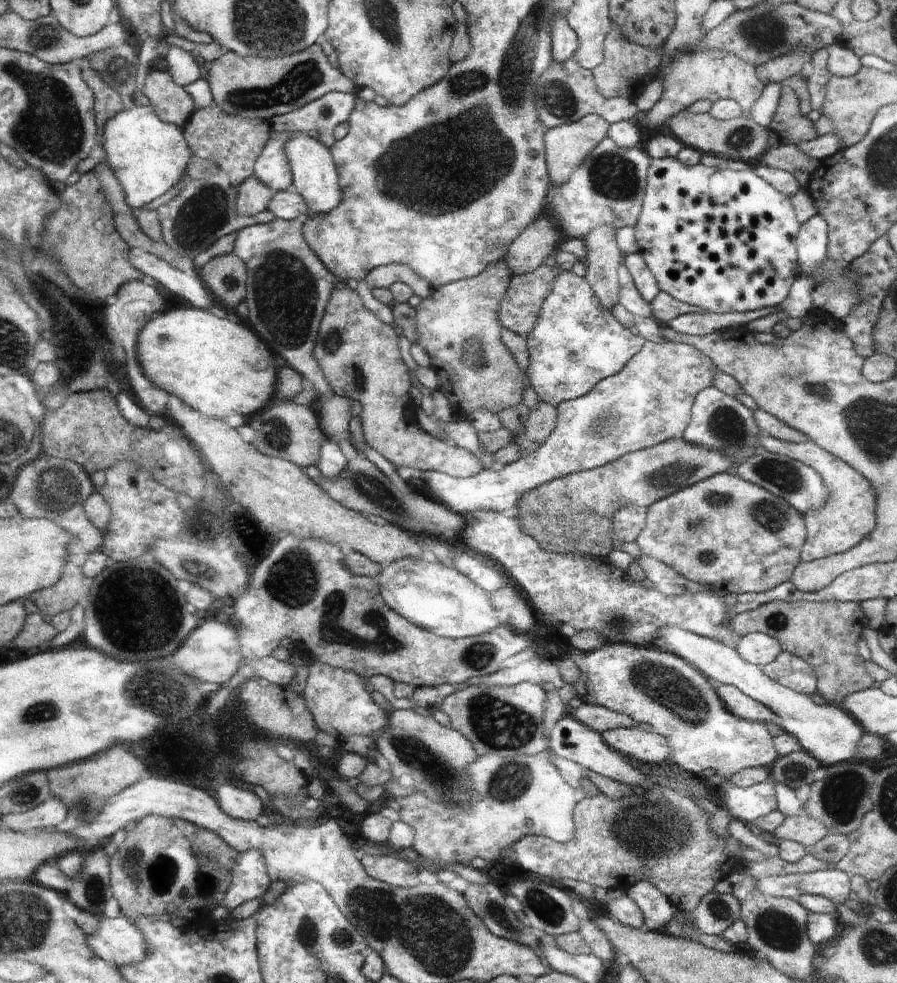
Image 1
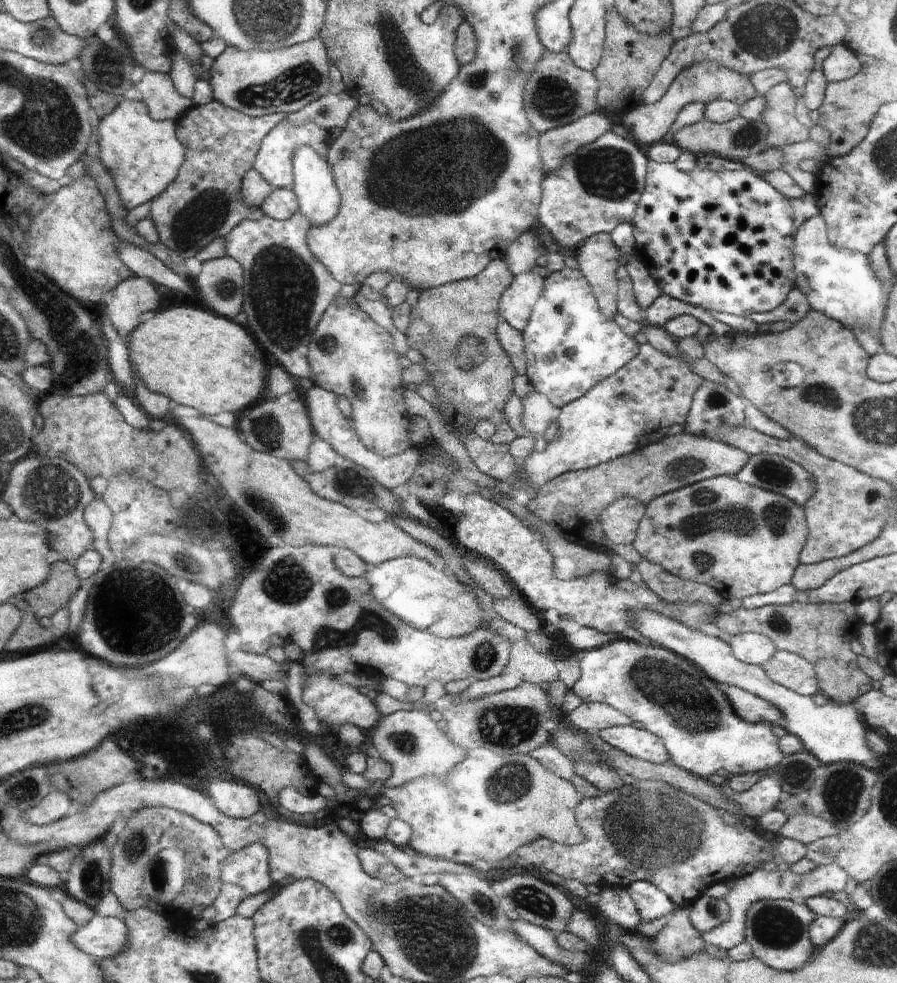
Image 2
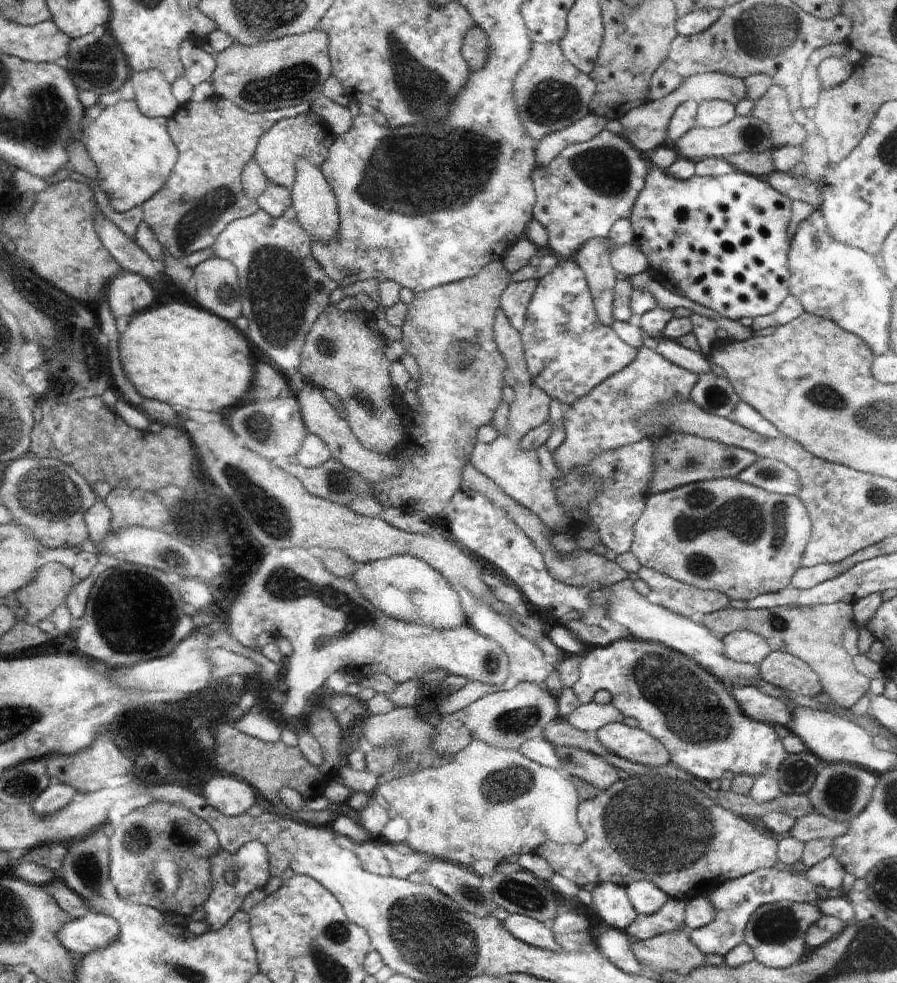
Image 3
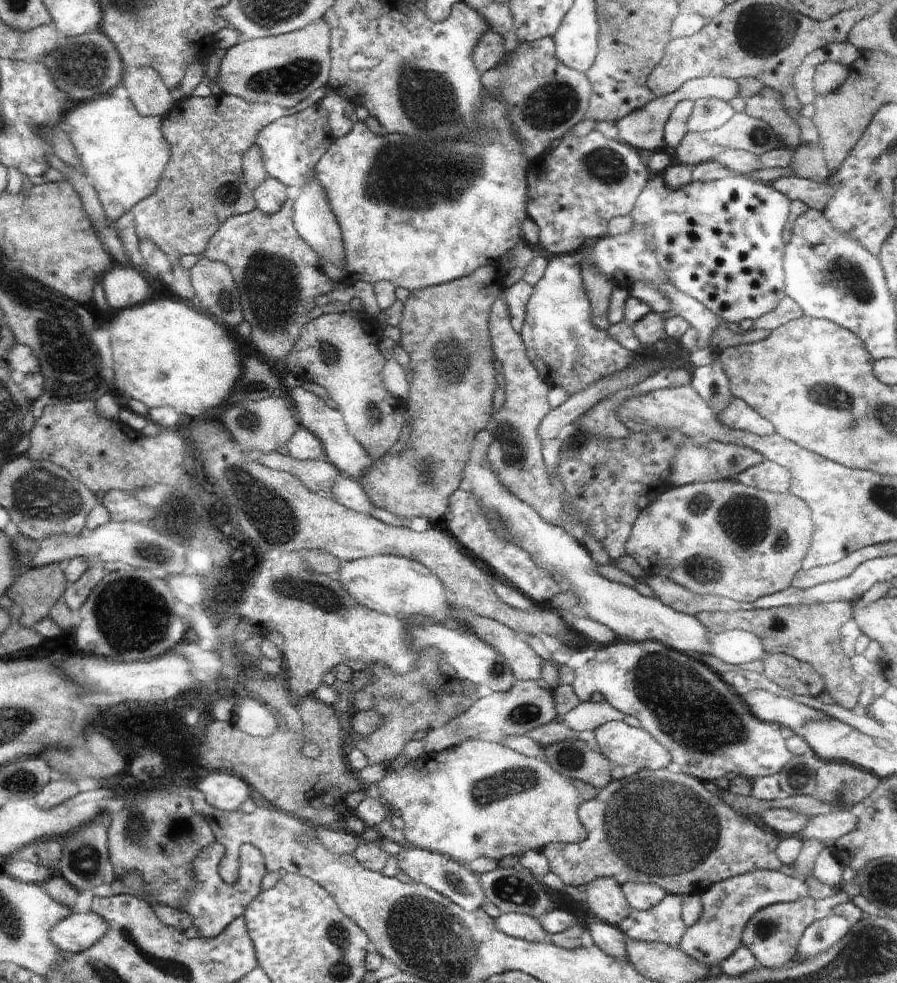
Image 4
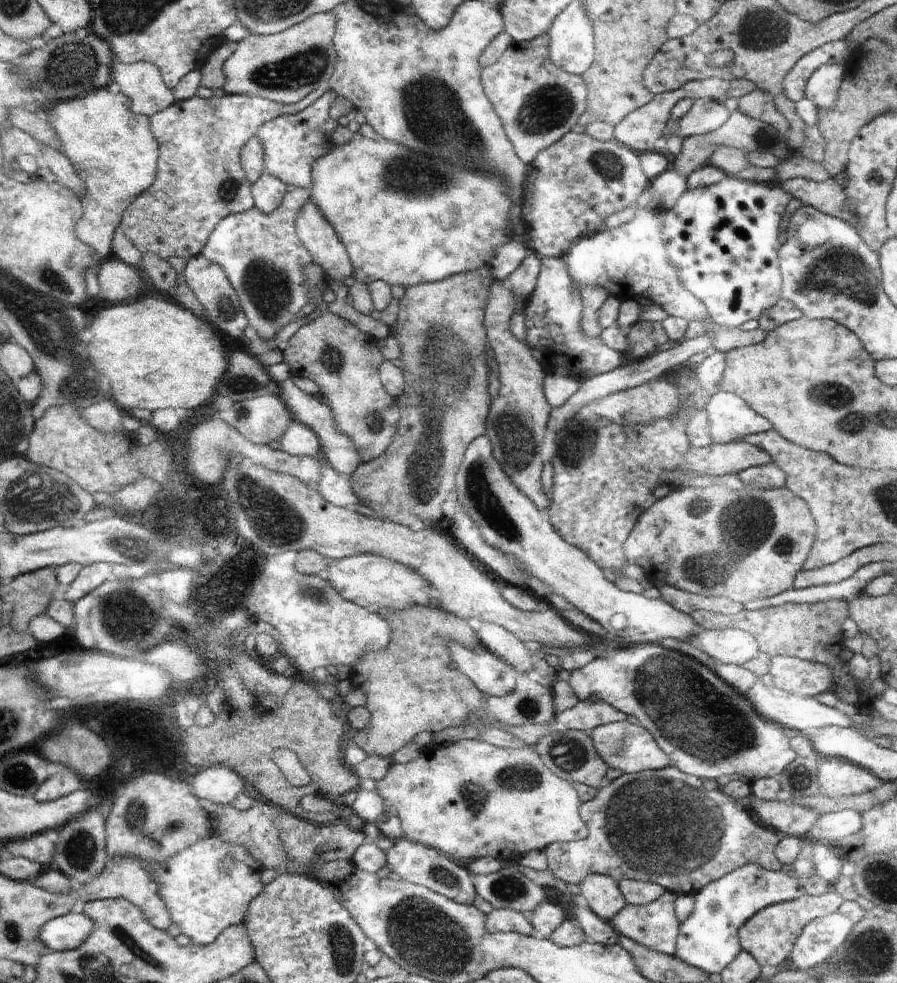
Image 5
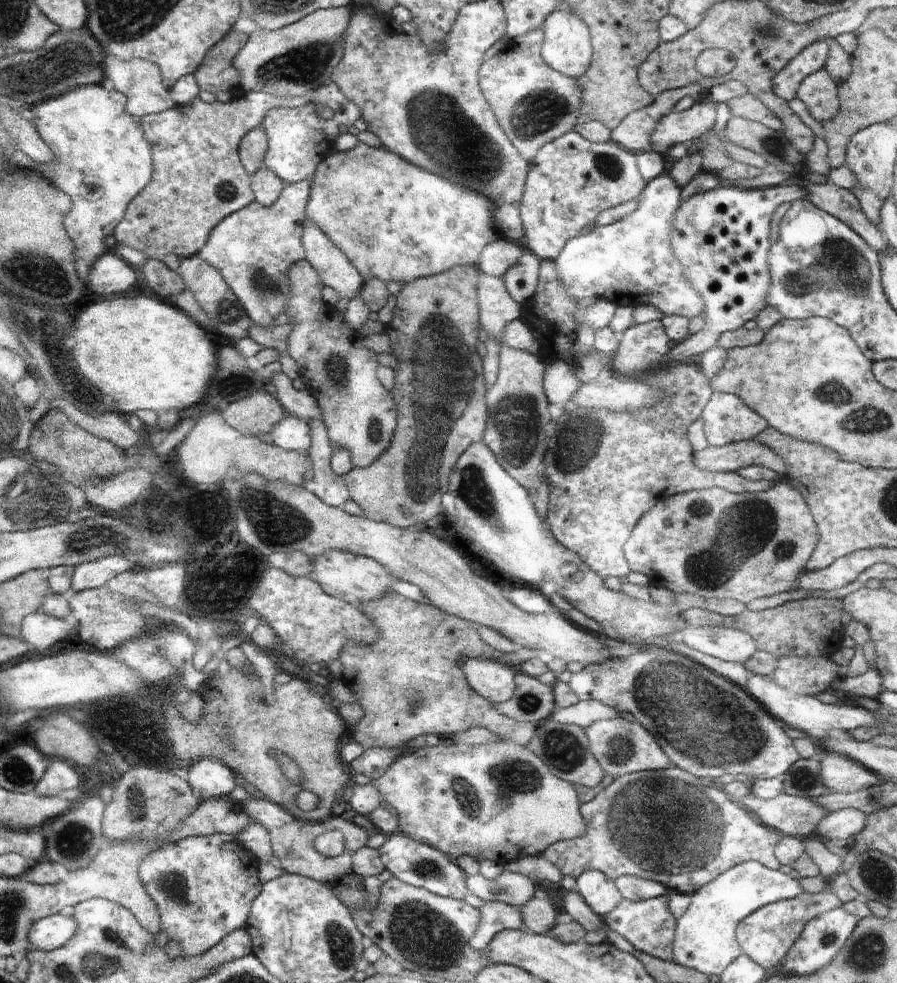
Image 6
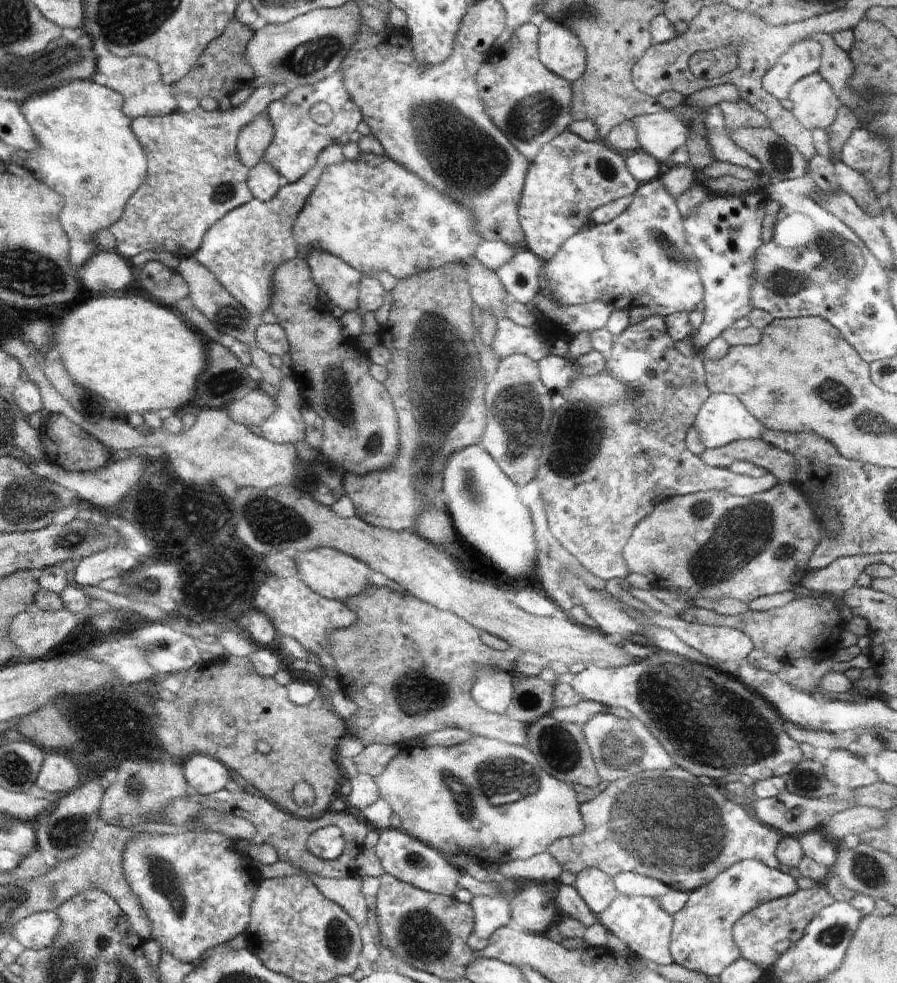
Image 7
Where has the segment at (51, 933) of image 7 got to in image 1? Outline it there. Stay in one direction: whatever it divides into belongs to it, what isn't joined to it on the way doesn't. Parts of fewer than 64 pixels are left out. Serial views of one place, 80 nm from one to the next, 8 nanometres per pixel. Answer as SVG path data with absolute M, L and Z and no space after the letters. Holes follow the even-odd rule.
M100 915L98 920L97 931L89 937L89 945L100 958L118 967L142 963L147 958L147 942L141 928L136 923L132 923L126 916L109 919Z

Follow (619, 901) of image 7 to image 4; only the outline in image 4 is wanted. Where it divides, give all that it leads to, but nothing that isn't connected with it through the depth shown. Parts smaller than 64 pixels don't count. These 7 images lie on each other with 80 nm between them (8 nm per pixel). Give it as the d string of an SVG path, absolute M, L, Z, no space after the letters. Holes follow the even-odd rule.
M666 893L660 904L650 910L632 909L618 924L626 937L637 941L661 942L675 947L687 926L682 920L683 895Z

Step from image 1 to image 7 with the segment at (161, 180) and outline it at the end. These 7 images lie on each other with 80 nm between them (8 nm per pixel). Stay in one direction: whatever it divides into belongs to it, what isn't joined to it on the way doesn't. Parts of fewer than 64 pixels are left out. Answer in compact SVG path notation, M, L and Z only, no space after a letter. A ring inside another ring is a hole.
M75 80L19 104L39 144L38 151L27 153L28 158L21 168L33 172L34 176L52 187L65 200L60 221L62 229L70 238L70 260L76 271L84 267L92 254L98 251L95 237L100 231L108 230L119 222L127 200L147 175L147 156L130 128L132 120L124 116L124 102L119 92L98 86L93 80Z

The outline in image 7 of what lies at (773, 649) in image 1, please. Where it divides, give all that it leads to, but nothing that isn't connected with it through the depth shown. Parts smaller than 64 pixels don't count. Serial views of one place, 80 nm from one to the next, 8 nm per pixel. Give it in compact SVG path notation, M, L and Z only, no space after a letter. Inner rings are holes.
M700 626L700 652L722 662L740 662L754 648L752 641L742 631L730 627Z

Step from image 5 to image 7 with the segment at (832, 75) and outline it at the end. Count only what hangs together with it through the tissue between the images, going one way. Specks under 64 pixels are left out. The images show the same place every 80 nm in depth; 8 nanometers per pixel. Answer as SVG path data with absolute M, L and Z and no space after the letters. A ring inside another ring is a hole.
M818 72L795 82L788 99L793 104L790 111L809 131L813 128L828 128L842 105L833 88Z

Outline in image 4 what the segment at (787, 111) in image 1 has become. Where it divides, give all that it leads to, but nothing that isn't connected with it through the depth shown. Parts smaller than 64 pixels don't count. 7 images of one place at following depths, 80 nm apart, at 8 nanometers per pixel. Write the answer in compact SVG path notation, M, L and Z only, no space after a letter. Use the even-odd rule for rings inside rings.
M764 87L760 96L747 99L745 110L750 116L763 120L775 134L779 146L796 150L800 144L801 128L783 105L781 94L770 87Z

